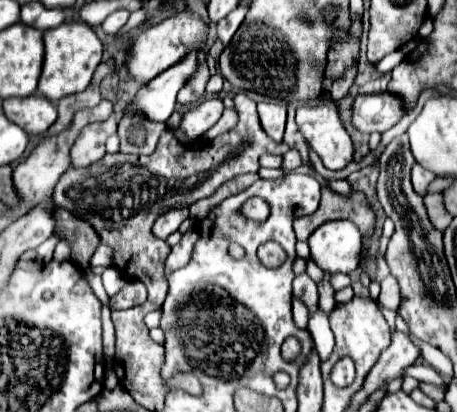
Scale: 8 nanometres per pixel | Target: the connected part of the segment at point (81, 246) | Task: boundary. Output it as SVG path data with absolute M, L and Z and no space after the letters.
M53 208L53 216L57 216L55 234L59 236L59 240L71 244L71 262L77 264L77 268L85 270L89 266L91 254L99 246L97 232L65 208Z

